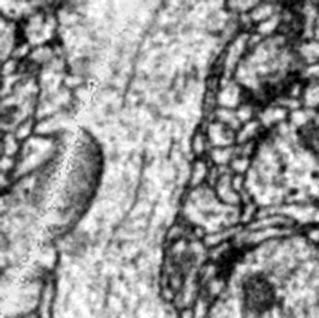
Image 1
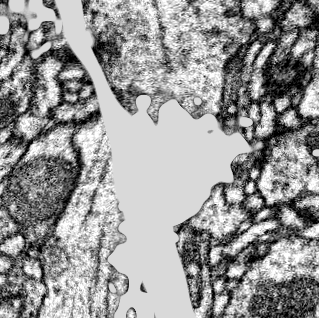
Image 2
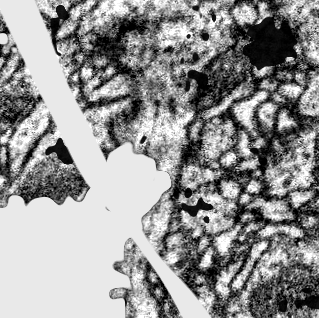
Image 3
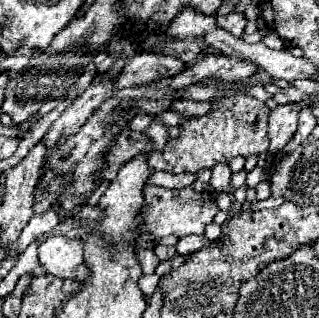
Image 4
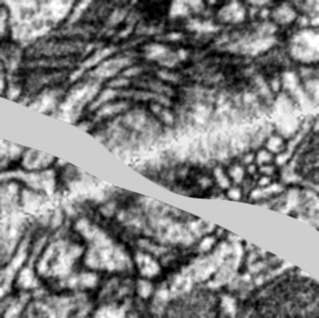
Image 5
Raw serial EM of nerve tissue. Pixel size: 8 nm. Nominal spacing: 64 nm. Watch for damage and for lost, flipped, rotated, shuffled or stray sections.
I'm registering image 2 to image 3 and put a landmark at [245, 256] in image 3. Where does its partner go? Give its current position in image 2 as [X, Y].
[247, 257]

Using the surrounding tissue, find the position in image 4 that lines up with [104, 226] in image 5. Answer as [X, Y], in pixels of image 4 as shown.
[100, 224]

